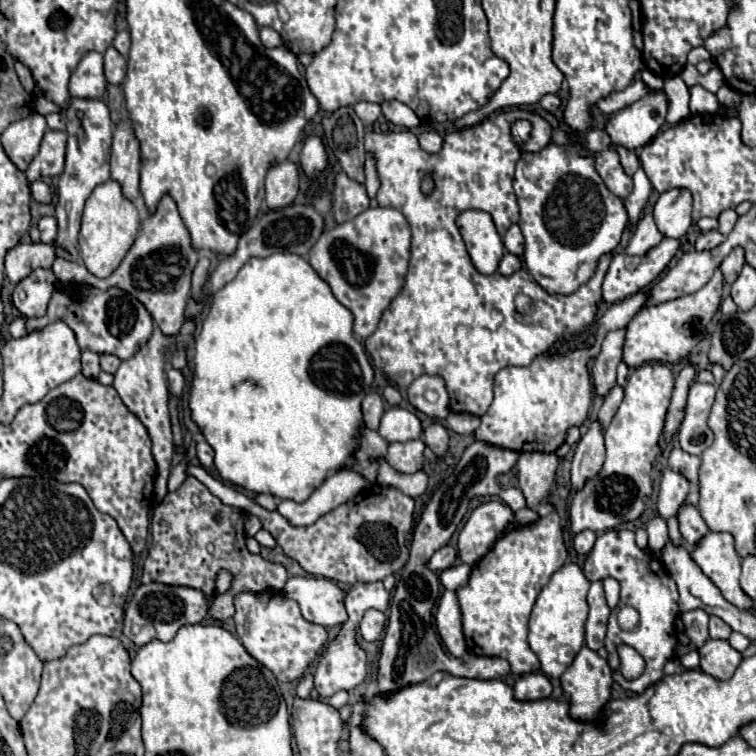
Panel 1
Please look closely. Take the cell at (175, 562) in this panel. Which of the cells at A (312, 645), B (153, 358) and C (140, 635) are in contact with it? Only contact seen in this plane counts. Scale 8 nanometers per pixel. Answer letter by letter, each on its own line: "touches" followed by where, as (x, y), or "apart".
A: touches (253, 593)
B: touches (163, 498)
C: touches (184, 586)

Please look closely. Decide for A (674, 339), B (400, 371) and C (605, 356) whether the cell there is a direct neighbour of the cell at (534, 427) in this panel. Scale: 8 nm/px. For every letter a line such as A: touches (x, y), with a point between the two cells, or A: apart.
A: touches (633, 316)
B: touches (505, 367)
C: touches (603, 341)

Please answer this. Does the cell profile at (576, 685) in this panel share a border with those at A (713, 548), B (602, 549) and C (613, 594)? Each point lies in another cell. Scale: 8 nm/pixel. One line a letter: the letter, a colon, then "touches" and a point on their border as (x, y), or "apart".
A: apart
B: touches (609, 665)
C: apart

